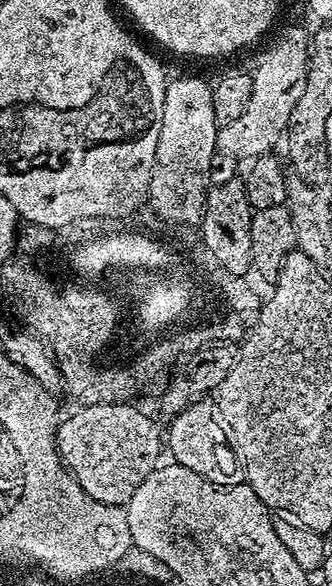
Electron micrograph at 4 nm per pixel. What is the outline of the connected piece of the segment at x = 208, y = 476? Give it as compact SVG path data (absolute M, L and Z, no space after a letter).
M190 405L177 414L167 426L167 450L173 453L172 461L183 468L191 468L195 476L203 476L212 486L228 488L242 481L243 467L237 461L237 454L229 446L220 421L214 411L205 406Z

